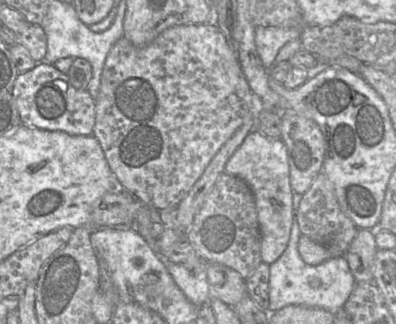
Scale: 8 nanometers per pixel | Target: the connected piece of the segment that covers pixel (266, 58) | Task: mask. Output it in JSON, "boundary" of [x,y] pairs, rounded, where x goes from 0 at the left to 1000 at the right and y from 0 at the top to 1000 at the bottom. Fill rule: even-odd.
{"boundary":[[[649,80],[644,136],[667,207],[682,213],[707,151],[730,127],[755,120],[758,102],[755,86]]]}

